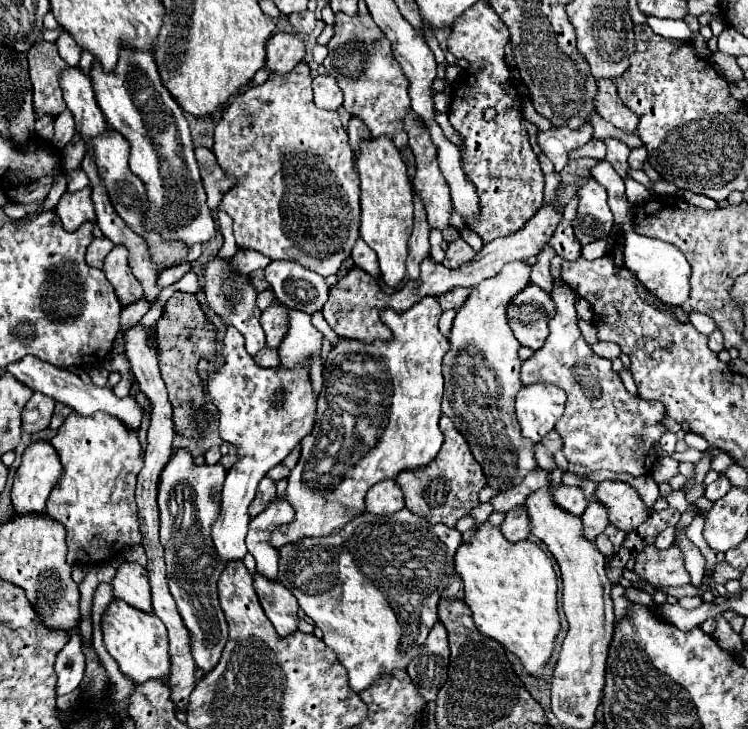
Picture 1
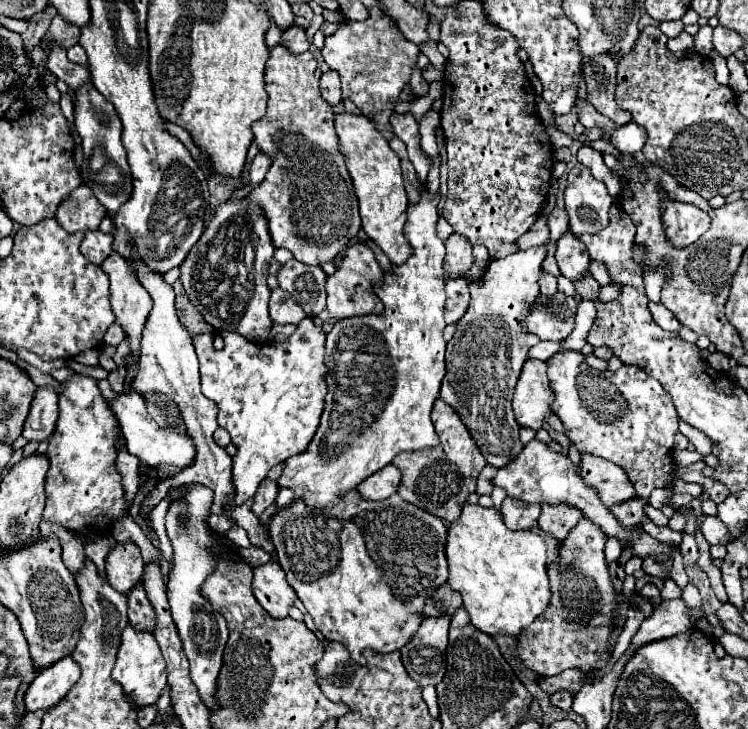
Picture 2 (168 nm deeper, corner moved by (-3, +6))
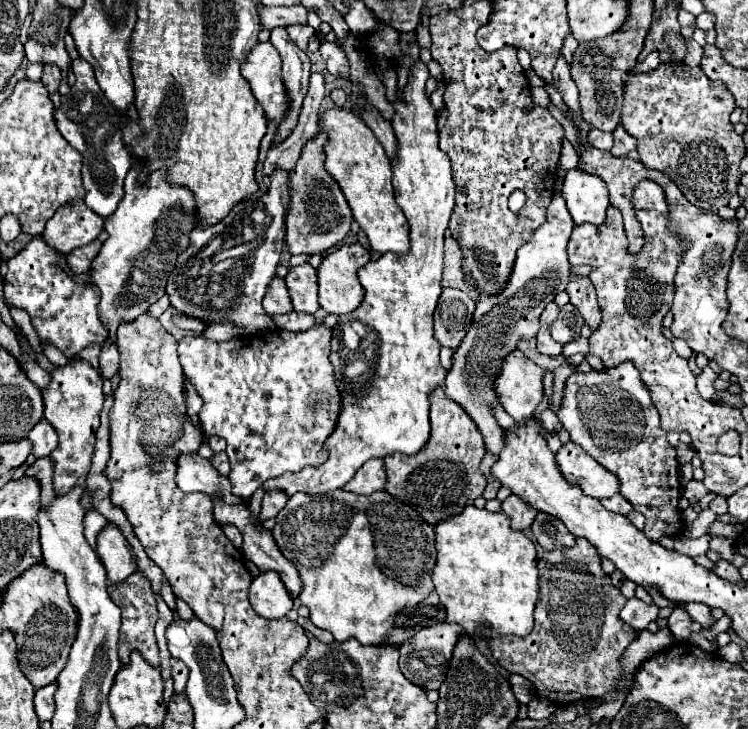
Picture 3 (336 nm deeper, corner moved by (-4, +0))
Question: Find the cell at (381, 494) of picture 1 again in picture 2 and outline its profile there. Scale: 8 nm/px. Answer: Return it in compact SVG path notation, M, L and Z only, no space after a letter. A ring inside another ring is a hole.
M388 464L386 468L382 468L382 472L374 472L374 476L368 476L358 486L358 490L368 500L384 500L396 494L398 484L400 484L400 470L394 464Z

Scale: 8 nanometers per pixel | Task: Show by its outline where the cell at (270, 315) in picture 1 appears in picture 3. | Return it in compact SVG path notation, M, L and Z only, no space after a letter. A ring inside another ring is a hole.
M273 278L271 286L267 288L267 294L263 298L263 308L269 316L281 316L281 314L293 312L293 304L291 304L291 298L287 294L283 280Z

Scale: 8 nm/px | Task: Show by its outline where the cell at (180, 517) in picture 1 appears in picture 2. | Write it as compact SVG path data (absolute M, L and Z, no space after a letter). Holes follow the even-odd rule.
M190 484L188 492L180 500L174 500L170 504L168 514L166 514L166 530L168 530L168 538L174 546L174 568L172 568L170 580L168 580L168 602L170 602L170 610L172 610L172 620L178 628L178 636L182 640L182 650L190 662L190 678L192 678L194 686L198 688L198 696L202 698L202 702L206 704L206 708L210 712L216 712L220 708L220 704L216 700L216 690L218 690L216 680L218 680L218 672L222 668L222 652L224 652L224 646L228 640L228 628L226 628L224 616L216 614L214 608L210 606L210 602L206 602L206 598L200 594L202 582L210 576L210 572L214 572L214 566L216 566L216 556L214 556L212 548L214 548L214 544L216 546L222 544L222 536L210 532L210 528L206 524L212 500L214 500L214 492L210 488L200 486L200 484Z

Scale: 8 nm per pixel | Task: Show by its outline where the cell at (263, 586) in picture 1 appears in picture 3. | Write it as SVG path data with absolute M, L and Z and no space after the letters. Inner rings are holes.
M261 572L257 578L253 578L249 602L259 616L269 620L283 618L289 610L293 610L293 598L275 572Z

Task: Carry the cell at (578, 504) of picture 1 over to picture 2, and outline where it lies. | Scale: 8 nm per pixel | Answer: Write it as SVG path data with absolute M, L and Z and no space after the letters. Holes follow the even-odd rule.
M542 504L542 514L538 516L538 528L562 542L568 536L568 532L574 528L574 524L578 524L580 516L582 514L574 512L572 506Z

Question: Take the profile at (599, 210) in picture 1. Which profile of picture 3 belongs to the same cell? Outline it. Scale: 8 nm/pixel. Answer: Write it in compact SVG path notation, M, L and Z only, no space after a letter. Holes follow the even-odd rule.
M573 168L567 172L563 180L561 194L577 226L581 224L599 226L605 222L605 212L611 202L607 186L597 176L591 176L581 168Z

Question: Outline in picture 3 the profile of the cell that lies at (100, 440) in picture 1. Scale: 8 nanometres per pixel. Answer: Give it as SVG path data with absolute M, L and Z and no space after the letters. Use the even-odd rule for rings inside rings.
M73 360L67 366L57 368L51 374L51 386L43 390L45 400L45 418L51 422L51 426L59 434L59 446L49 454L53 462L53 490L55 496L67 494L71 488L81 486L81 506L85 510L93 510L93 494L87 490L85 478L91 468L91 454L95 448L95 436L99 430L99 414L103 408L103 390L101 390L103 378L97 370L91 368L85 360Z

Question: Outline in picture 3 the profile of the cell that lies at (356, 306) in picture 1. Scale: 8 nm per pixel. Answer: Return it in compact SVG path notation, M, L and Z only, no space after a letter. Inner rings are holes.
M343 244L339 250L327 254L317 270L319 276L319 304L327 314L351 314L363 304L365 290L359 284L357 270L369 262L369 252L361 244Z

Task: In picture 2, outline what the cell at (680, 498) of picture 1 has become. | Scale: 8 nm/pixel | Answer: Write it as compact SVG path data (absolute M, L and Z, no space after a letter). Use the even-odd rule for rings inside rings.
M704 516L704 522L700 526L704 538L710 542L710 544L720 544L720 546L726 546L732 538L730 538L730 532L728 528L724 526L724 522L720 518L708 518Z

